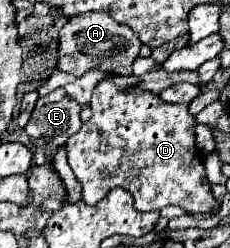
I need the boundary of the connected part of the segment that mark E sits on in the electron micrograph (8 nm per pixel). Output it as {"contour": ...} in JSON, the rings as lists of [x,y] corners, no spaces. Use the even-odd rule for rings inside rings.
{"contour":[[[54,90],[44,98],[38,98],[36,108],[26,124],[30,138],[42,138],[50,146],[62,146],[82,126],[80,104],[74,102],[64,90]]]}

